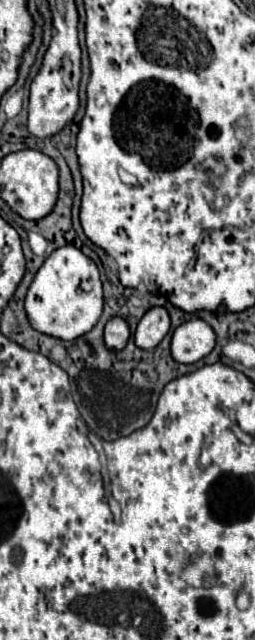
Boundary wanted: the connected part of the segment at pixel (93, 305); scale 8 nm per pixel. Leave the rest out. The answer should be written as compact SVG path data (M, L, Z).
M75 246L57 248L35 274L25 298L25 310L31 326L43 334L61 340L87 334L103 312L103 284L97 264Z

